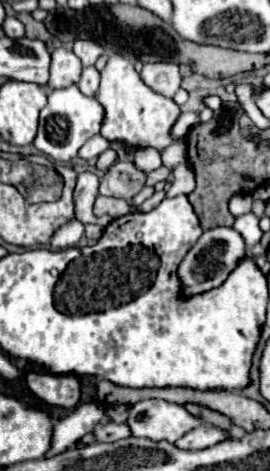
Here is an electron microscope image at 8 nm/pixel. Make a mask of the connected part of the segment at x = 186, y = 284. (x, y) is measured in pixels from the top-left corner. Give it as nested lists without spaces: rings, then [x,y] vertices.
[[[216,227],[216,229],[204,231],[200,235],[200,239],[194,243],[194,247],[186,253],[182,263],[178,265],[178,279],[182,283],[182,297],[200,295],[200,293],[206,293],[214,287],[220,287],[228,279],[230,271],[234,271],[234,267],[238,267],[238,263],[244,257],[246,257],[244,237],[238,231],[234,231],[232,227]]]

